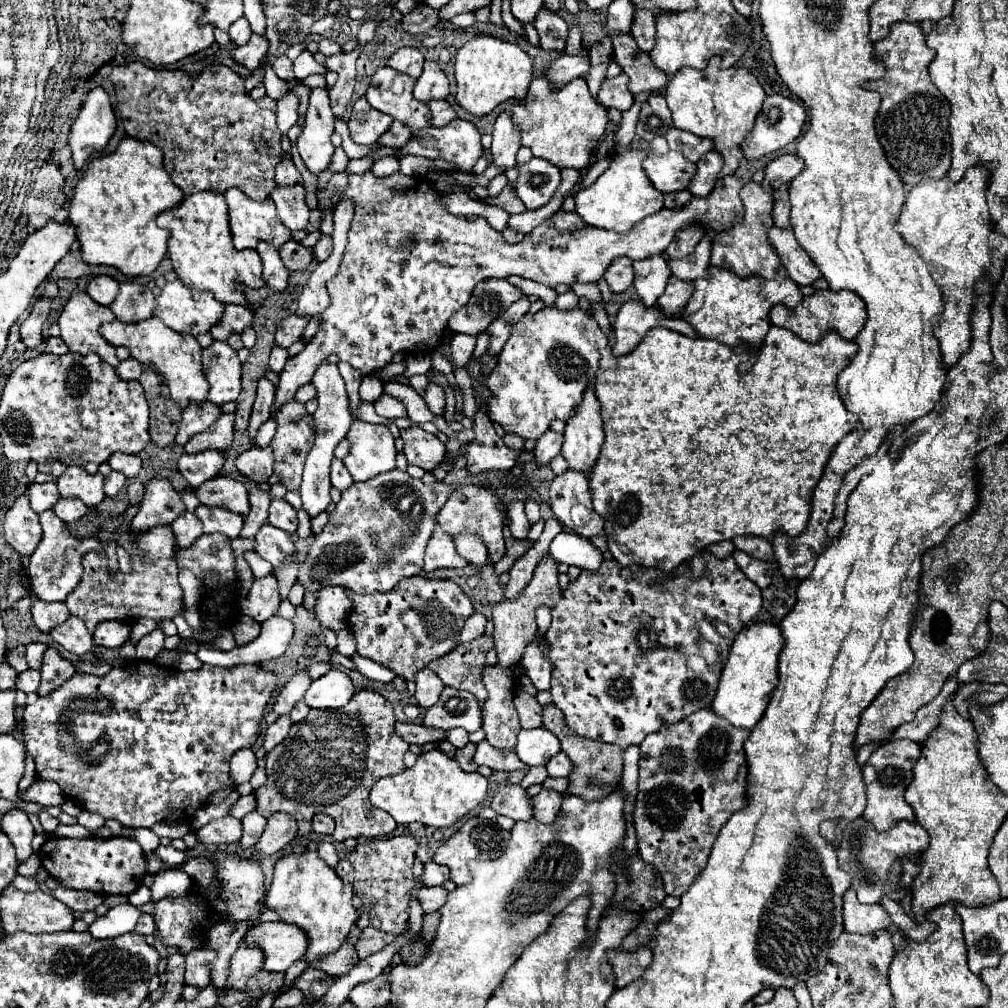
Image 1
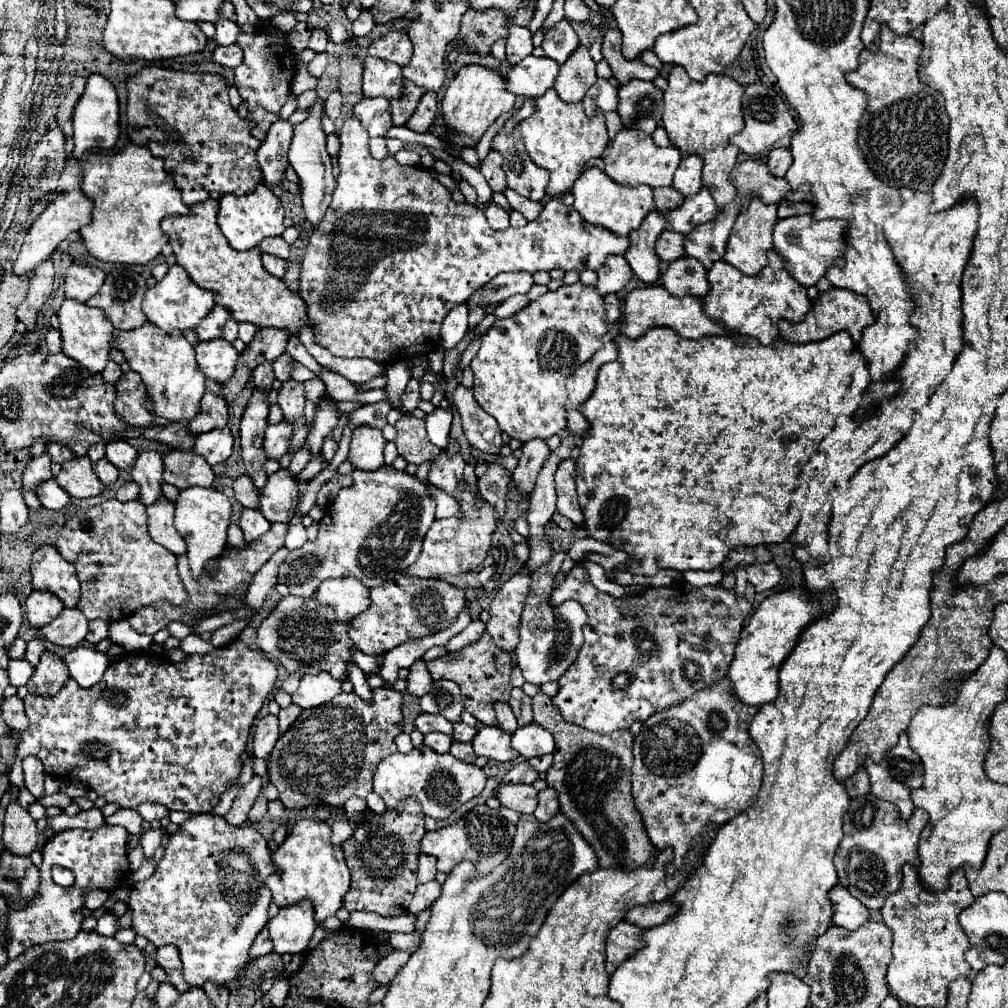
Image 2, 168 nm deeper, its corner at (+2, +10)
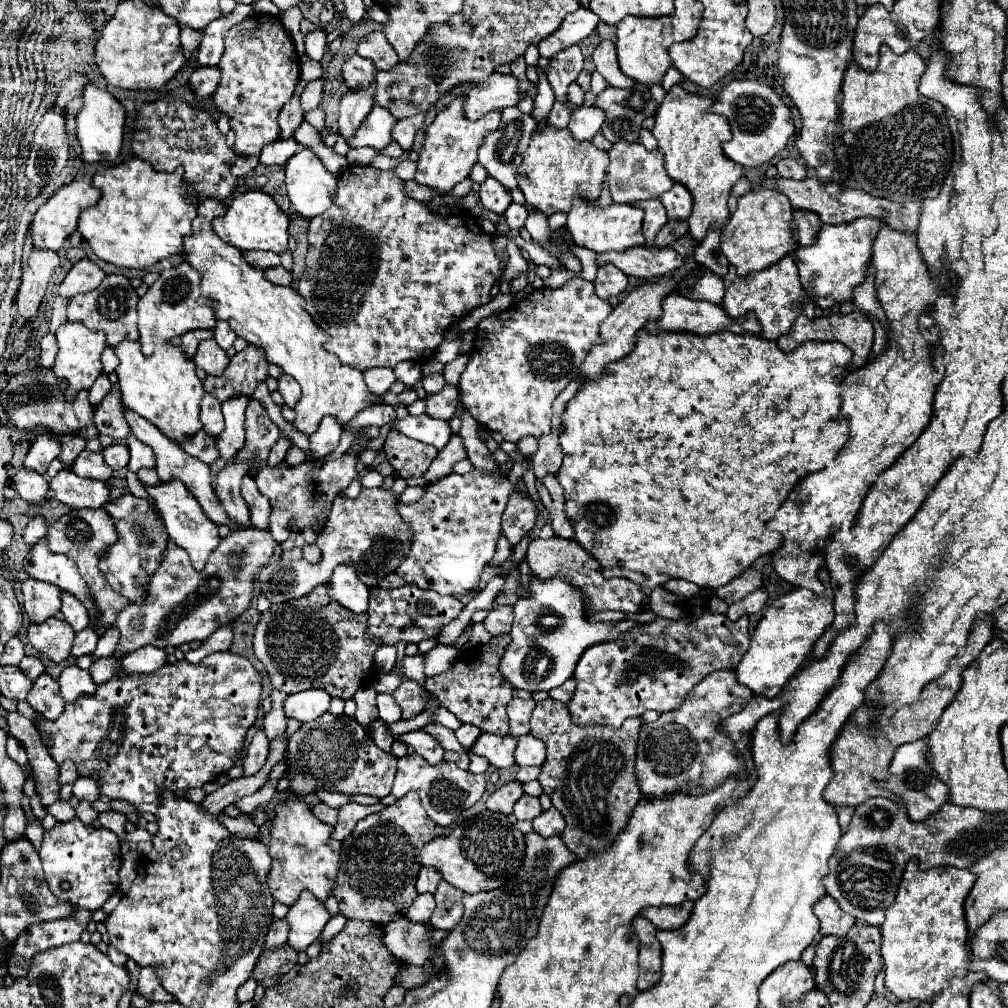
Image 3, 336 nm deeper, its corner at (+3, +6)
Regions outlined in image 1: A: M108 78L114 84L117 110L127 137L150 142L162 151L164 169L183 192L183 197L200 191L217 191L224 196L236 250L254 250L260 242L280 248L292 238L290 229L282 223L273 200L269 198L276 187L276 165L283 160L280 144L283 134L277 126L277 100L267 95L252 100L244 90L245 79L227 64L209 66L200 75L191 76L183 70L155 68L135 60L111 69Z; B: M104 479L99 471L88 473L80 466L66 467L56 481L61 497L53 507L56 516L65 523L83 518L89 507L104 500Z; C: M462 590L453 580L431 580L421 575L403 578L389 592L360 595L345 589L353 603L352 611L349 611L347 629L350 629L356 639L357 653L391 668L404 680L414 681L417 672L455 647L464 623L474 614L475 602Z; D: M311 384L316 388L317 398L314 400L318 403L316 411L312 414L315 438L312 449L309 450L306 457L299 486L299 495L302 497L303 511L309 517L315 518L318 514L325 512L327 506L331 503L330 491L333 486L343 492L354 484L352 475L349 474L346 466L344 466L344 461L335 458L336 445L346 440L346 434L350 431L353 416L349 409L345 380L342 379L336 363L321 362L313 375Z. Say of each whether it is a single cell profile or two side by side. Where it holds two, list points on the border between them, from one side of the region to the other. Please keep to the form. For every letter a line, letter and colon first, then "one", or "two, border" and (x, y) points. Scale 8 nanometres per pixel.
A: two, border (222, 194), (230, 187), (237, 187), (251, 199), (261, 200), (266, 197), (268, 198)
B: two, border (61, 497), (78, 497), (88, 507)
C: one
D: two, border (334, 457), (331, 460), (329, 472), (332, 486)

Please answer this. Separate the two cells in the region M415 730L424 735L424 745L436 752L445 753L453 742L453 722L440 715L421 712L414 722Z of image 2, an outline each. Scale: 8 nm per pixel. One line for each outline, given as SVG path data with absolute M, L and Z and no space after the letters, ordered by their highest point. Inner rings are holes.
M421 712L421 714L416 717L414 724L415 730L419 730L423 735L442 733L453 736L453 722L450 722L450 720L440 715Z
M430 733L424 735L424 745L432 748L436 752L445 753L450 750L452 746L453 738L442 733Z

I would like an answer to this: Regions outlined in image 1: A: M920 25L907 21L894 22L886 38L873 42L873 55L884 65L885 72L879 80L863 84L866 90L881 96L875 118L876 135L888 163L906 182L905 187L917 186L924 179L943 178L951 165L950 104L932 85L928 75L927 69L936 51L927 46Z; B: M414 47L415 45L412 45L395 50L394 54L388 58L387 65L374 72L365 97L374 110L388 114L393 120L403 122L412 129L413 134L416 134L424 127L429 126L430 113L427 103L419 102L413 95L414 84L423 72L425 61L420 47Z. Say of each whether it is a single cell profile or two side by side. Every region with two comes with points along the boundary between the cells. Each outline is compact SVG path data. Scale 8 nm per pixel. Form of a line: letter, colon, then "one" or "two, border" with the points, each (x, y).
A: one
B: two, border (386, 65), (401, 73), (411, 75), (415, 79)

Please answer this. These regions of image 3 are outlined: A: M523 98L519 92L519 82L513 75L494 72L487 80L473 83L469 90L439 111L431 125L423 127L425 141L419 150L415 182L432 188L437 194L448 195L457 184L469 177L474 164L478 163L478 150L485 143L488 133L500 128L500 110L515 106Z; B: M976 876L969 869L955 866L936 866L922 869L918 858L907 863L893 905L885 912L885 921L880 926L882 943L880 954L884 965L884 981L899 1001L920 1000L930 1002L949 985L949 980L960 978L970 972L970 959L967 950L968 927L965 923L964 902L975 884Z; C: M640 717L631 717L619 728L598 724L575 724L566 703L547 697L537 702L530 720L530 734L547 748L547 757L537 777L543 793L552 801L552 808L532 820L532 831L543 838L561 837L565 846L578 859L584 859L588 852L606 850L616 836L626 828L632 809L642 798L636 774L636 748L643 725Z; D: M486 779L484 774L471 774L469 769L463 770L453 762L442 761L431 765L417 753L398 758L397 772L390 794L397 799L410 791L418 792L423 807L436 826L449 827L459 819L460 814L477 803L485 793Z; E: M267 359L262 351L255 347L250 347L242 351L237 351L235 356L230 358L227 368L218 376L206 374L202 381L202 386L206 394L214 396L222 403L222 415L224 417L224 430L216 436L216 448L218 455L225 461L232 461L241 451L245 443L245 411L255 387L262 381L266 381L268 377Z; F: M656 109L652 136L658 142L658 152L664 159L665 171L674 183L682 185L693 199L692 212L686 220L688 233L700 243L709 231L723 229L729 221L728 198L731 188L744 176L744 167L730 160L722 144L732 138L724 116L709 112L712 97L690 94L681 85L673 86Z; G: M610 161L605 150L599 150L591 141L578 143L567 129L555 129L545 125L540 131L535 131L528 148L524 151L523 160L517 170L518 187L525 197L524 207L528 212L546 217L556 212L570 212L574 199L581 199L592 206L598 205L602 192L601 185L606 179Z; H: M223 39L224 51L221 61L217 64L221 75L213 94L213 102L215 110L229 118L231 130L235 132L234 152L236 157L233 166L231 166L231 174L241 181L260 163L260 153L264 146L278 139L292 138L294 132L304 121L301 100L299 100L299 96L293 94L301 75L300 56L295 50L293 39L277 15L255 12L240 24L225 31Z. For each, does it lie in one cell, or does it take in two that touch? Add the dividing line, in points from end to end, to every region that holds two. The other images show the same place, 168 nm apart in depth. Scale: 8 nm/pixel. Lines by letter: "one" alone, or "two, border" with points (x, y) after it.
A: two, border (463, 95), (463, 115), (469, 120), (474, 120), (491, 110), (499, 110)
B: one
C: two, border (552, 807), (561, 814), (565, 822), (560, 836)
D: one
E: two, border (250, 397), (248, 395), (233, 395), (221, 402)
F: one
G: one
H: two, border (293, 94), (279, 110), (277, 117), (280, 129), (279, 138)

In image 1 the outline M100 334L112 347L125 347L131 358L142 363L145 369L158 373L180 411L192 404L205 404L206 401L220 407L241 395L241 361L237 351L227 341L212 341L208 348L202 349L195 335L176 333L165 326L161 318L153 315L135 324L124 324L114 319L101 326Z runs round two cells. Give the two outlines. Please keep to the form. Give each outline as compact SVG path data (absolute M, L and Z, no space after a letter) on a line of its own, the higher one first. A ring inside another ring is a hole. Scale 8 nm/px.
M153 315L135 324L124 324L114 319L101 326L100 334L112 347L125 347L131 358L142 363L145 369L158 373L163 378L164 384L168 386L169 396L179 406L180 411L186 410L192 404L206 403L209 383L205 378L201 361L203 349L198 345L195 335L176 333L165 326L161 318Z
M212 341L208 348L203 348L201 361L206 380L209 383L207 401L220 407L222 404L235 401L241 395L241 361L237 351L227 341Z

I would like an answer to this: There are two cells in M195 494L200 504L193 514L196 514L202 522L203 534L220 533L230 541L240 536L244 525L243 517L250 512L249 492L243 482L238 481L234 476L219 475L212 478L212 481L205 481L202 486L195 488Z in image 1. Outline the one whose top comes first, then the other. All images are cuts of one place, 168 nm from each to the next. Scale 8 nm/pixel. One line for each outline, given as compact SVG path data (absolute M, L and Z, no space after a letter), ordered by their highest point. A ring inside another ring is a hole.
M219 475L212 481L205 481L195 488L195 494L200 504L206 506L221 506L242 517L250 512L248 489L234 476Z
M199 504L193 514L196 514L202 522L203 534L220 533L230 541L240 536L244 525L241 514L235 514L235 512L221 508L221 506Z

